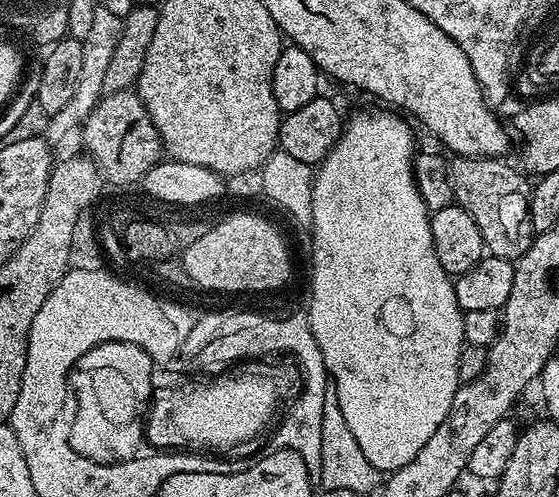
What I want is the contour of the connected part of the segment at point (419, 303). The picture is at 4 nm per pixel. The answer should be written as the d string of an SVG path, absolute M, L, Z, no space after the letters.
M385 107L377 108L381 109L365 109L362 113L355 114L350 121L348 118L344 122L341 137L335 143L335 147L321 160L320 165L316 166L313 175L313 215L311 218L311 226L313 225L313 286L309 289L310 297L307 316L311 327L311 335L315 335L315 343L319 343L319 351L323 351L323 363L327 372L329 372L332 388L334 390L337 388L336 409L343 415L343 419L347 419L347 427L351 430L351 435L355 435L355 440L359 442L363 455L367 455L367 460L370 461L371 467L380 469L382 474L388 475L393 470L411 463L411 459L415 459L415 455L419 455L419 451L423 451L423 443L427 443L427 439L431 439L431 435L435 435L435 427L439 427L439 423L443 423L447 419L447 415L451 411L451 403L455 399L459 386L462 384L459 379L459 351L466 344L465 336L463 335L463 311L455 299L455 291L453 290L454 278L447 271L443 271L443 267L439 263L439 255L435 255L433 240L431 239L431 227L429 226L431 214L429 208L423 203L423 199L417 190L417 181L413 178L415 148L413 149L413 133L409 130L410 122L400 112L390 111Z

